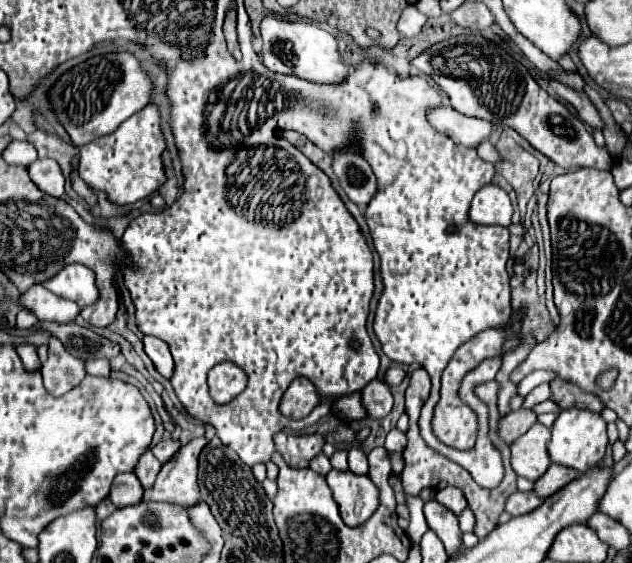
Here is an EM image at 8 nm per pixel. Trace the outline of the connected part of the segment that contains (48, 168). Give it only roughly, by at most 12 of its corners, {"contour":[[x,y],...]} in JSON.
{"contour":[[37,159],[31,181],[47,195],[61,197],[65,177],[55,159]]}

